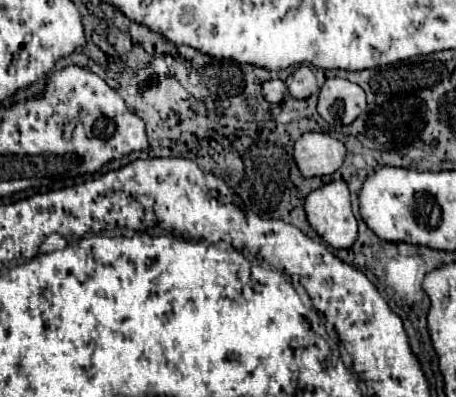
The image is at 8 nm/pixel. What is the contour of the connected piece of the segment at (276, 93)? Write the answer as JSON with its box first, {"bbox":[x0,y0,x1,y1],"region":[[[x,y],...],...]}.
{"bbox":[262,79,286,103],"region":[[[270,79],[262,85],[262,93],[268,103],[280,103],[286,93],[286,83],[282,79]]]}

